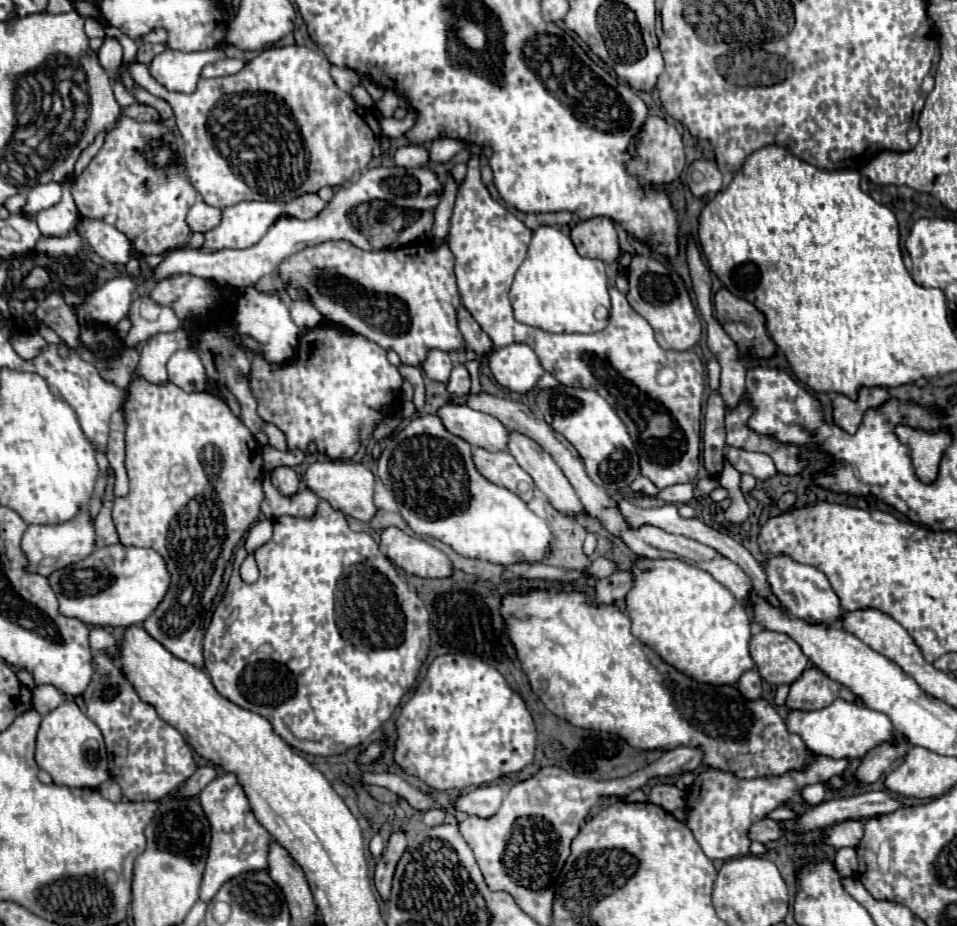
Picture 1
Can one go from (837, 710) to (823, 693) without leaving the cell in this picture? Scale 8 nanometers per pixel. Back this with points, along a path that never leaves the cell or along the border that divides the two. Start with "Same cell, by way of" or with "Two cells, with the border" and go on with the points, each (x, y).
Two cells, with the border (789, 710), (815, 711), (827, 707), (832, 701), (839, 698), (849, 702), (858, 701)

